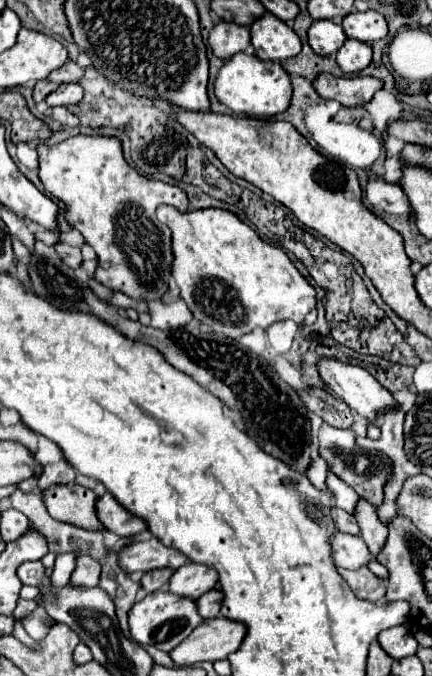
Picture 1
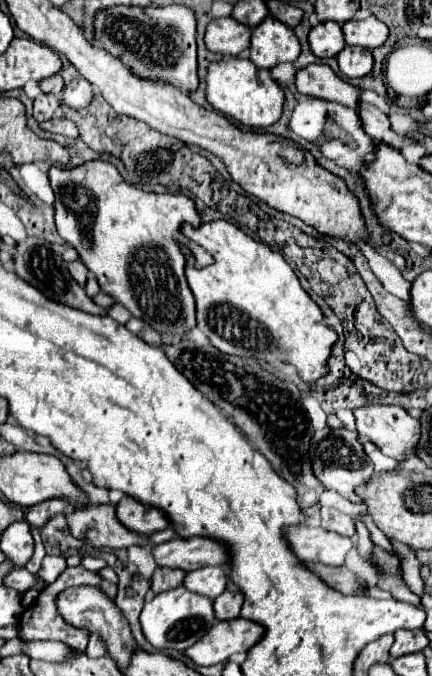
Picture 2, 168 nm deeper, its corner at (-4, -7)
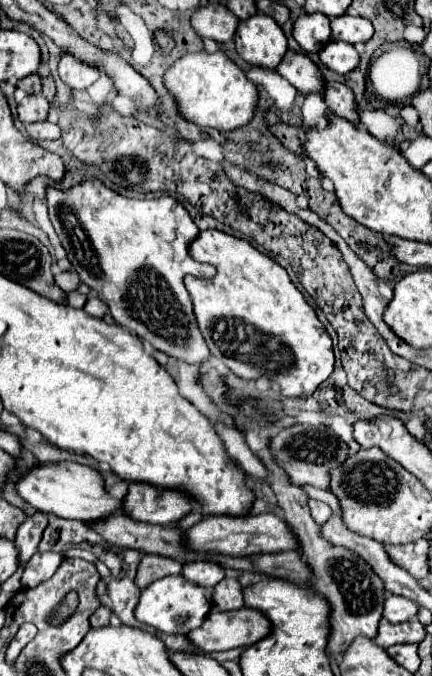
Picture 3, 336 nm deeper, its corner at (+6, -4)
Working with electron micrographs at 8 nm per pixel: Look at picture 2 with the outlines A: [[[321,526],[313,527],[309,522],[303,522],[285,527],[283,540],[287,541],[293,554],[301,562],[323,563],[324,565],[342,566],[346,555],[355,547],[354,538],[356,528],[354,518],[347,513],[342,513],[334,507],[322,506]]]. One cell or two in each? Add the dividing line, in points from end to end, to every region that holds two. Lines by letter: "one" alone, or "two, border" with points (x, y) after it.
A: two, border (320, 526), (337, 532), (353, 539)

